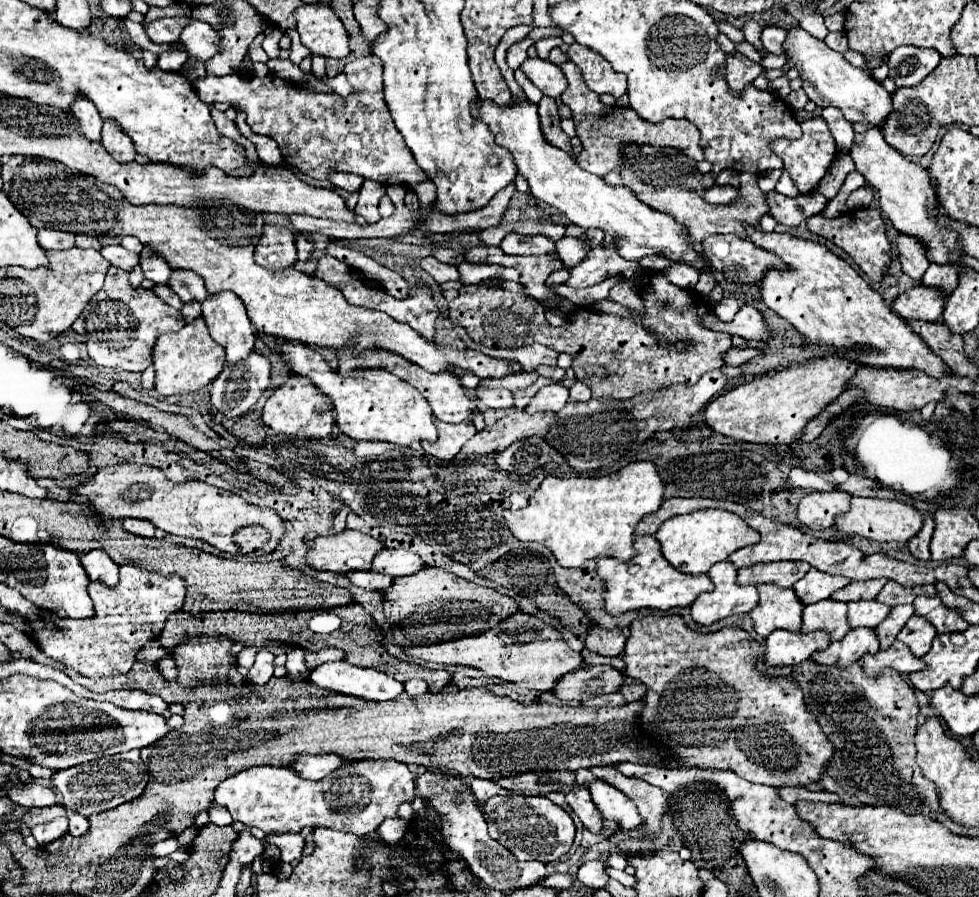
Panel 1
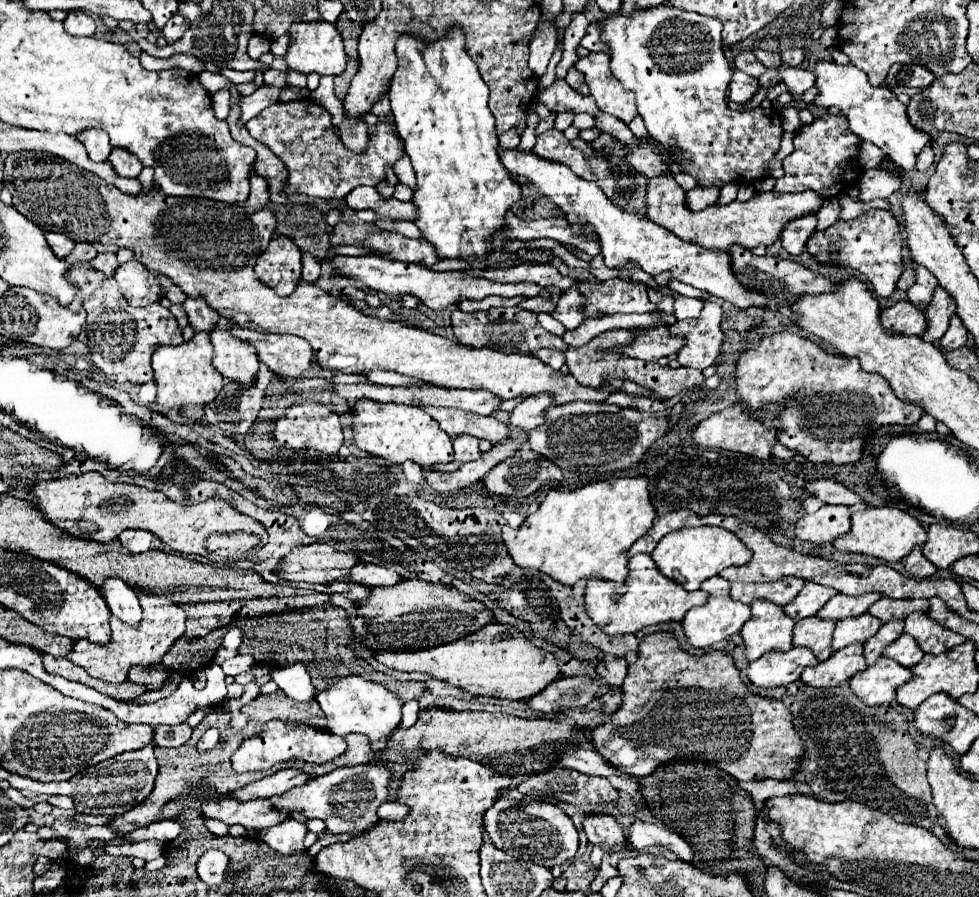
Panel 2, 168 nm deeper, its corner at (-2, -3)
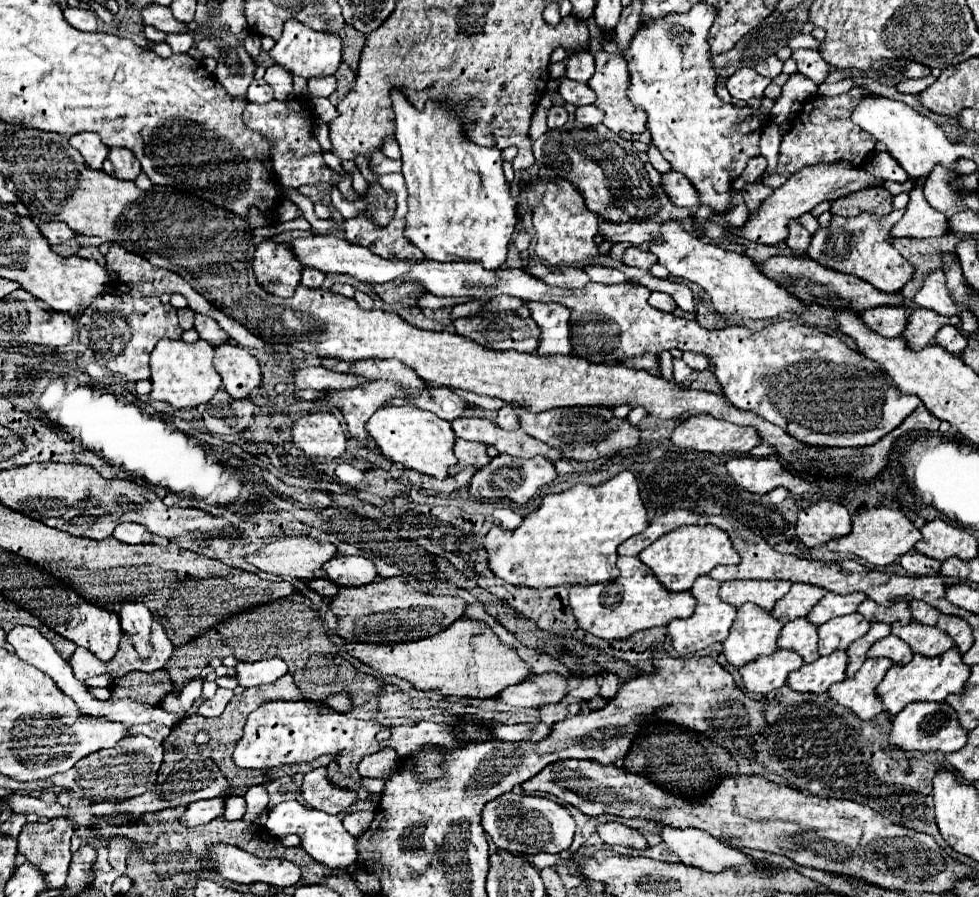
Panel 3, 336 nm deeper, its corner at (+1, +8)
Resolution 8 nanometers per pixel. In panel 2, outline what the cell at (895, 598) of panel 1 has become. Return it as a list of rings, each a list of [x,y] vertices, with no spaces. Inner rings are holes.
[[[880,600],[868,608],[868,612],[882,624],[890,620],[904,620],[912,612],[928,612],[926,600]]]

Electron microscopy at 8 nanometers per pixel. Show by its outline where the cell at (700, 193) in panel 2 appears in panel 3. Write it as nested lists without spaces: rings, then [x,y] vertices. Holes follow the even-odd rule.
[[[677,171],[665,173],[661,179],[661,185],[665,187],[665,193],[677,207],[689,207],[689,209],[699,207],[697,189],[689,185],[689,179],[683,173],[677,173]]]

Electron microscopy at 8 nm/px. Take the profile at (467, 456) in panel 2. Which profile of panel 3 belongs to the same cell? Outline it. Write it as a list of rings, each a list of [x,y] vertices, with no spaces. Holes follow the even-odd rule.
[[[465,439],[455,441],[455,457],[457,465],[453,467],[457,469],[457,473],[467,465],[477,465],[477,469],[481,469],[491,461],[485,451],[485,445],[481,445],[479,441],[465,441]]]

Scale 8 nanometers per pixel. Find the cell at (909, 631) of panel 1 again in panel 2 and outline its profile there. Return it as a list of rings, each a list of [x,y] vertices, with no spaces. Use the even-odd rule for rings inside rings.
[[[900,636],[896,642],[892,642],[888,648],[884,648],[882,652],[886,658],[892,658],[894,662],[898,662],[904,668],[912,668],[914,664],[918,664],[918,660],[924,656],[918,648],[916,648],[916,640],[912,640],[912,636]]]

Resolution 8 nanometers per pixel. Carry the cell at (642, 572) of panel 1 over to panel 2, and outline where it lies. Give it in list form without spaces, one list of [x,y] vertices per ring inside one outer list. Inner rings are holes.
[[[650,554],[632,556],[628,562],[628,570],[630,572],[626,576],[626,582],[618,584],[606,580],[588,580],[584,592],[584,604],[588,616],[608,636],[634,634],[646,626],[662,622],[680,622],[690,608],[706,604],[708,596],[704,596],[702,590],[686,592],[684,588],[680,588],[680,584],[670,582],[666,576],[662,576]]]

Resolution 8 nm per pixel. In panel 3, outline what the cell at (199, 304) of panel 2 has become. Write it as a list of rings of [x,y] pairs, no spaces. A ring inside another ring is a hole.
[[[195,315],[195,329],[197,329],[199,337],[209,341],[211,345],[219,345],[221,341],[229,341],[229,335],[211,317]]]

